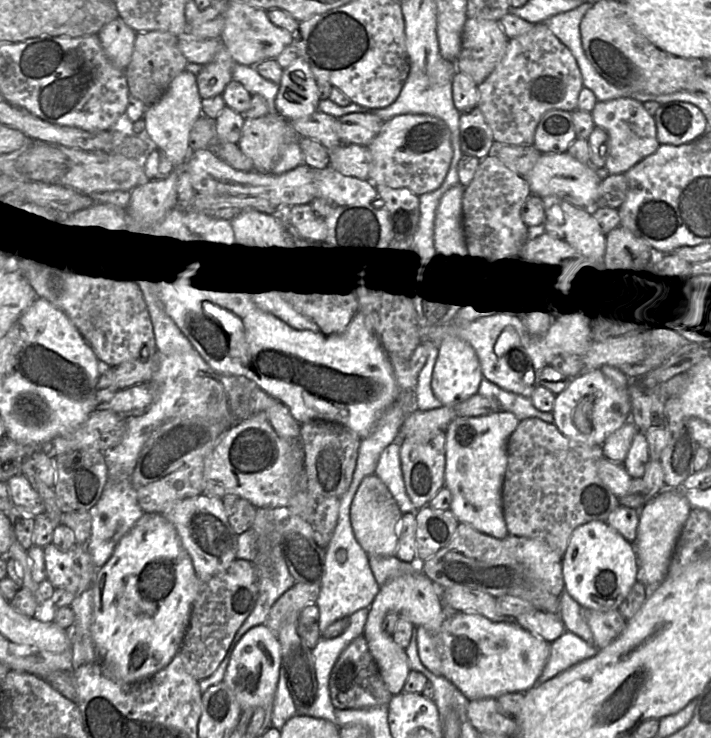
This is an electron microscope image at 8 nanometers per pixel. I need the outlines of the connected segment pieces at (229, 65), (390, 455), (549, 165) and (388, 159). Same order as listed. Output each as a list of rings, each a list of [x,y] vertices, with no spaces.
[[[222,46],[215,58],[203,66],[197,75],[199,94],[202,99],[222,95],[232,81],[232,71],[236,62],[226,46]]]
[[[394,441],[385,447],[374,474],[387,486],[402,513],[416,514],[417,509],[405,490],[399,455],[400,446],[400,441]]]
[[[542,154],[533,169],[525,177],[532,195],[541,199],[554,196],[569,204],[592,211],[596,208],[597,196],[602,179],[597,175],[597,169],[590,164],[582,164],[565,154]]]
[[[400,115],[384,121],[368,149],[372,162],[367,181],[375,188],[407,189],[418,196],[433,192],[442,185],[453,157],[448,126],[441,119],[429,115]]]

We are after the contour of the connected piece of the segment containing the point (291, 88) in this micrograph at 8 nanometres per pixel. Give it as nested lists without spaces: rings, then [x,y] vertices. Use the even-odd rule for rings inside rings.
[[[300,56],[284,70],[276,98],[276,110],[287,121],[311,115],[321,101],[310,65]]]

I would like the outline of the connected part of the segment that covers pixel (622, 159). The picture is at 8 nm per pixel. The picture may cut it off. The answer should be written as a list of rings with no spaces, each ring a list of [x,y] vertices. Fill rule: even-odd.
[[[621,97],[609,101],[597,101],[591,112],[591,116],[595,126],[603,129],[607,133],[609,139],[609,153],[603,168],[608,176],[624,174],[640,161],[655,153],[660,146],[656,137],[654,117],[645,110],[643,103],[635,99]]]

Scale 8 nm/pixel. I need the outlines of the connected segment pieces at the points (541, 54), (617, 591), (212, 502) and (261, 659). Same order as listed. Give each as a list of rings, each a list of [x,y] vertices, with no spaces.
[[[544,22],[534,24],[526,33],[510,39],[506,53],[494,71],[478,85],[478,107],[491,128],[494,143],[512,147],[533,146],[536,128],[549,111],[577,110],[582,77],[571,51],[553,34]]]
[[[593,520],[574,529],[562,556],[565,591],[582,607],[601,612],[618,609],[637,581],[638,559],[633,544],[605,521]]]
[[[199,494],[175,503],[162,514],[175,527],[201,582],[226,570],[237,558],[237,534],[228,522],[221,498]]]
[[[259,625],[247,631],[234,648],[223,682],[234,693],[241,709],[272,706],[280,677],[281,646],[269,627]]]

